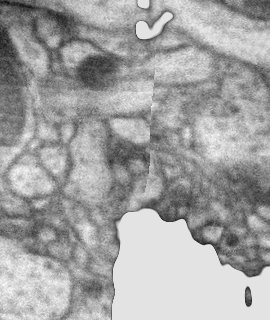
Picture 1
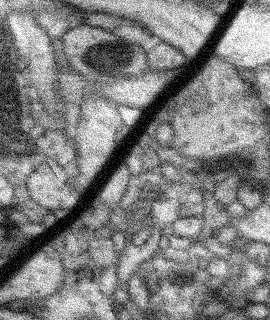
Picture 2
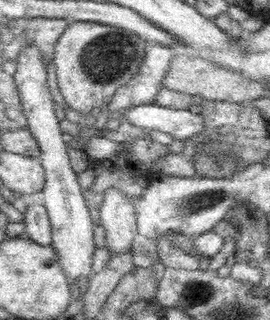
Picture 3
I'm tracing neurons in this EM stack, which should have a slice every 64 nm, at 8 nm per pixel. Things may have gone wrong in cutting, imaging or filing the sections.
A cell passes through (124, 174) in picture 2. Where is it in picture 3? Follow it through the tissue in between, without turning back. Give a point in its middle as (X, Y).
(120, 219)

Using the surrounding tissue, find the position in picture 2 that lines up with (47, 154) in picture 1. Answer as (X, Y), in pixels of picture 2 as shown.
(52, 143)

